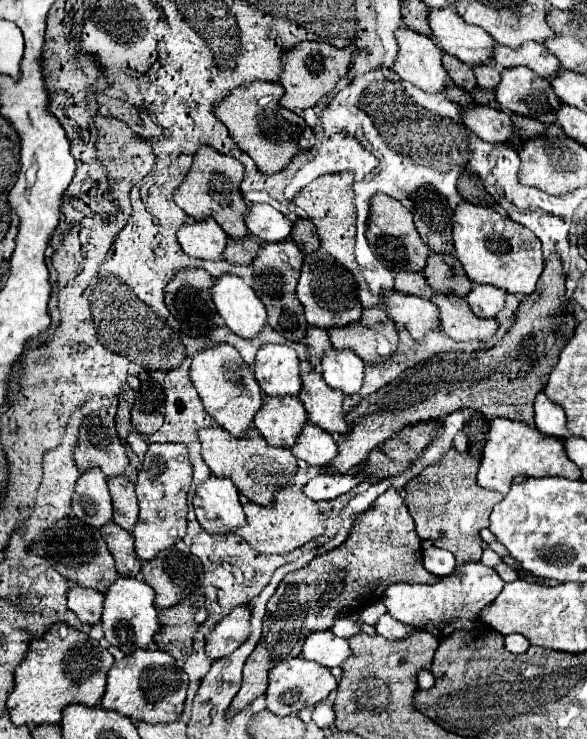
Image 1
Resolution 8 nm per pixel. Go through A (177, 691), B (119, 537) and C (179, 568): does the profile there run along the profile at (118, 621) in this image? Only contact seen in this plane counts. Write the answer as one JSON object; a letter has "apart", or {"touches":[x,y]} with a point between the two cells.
{"A":{"touches":[139,649]},"B":{"touches":[131,577]},"C":{"touches":[154,593]}}

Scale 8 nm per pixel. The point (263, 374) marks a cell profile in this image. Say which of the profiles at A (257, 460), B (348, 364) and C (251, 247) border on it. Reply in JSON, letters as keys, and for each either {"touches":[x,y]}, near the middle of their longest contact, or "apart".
{"A":"apart","B":"apart","C":"apart"}

